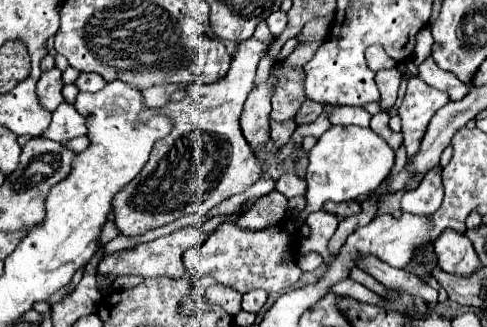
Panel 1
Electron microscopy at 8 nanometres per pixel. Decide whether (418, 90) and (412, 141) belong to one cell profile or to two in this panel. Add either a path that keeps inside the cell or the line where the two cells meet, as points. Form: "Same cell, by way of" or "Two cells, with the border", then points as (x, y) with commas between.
Same cell, by way of (417, 110), (408, 121)

